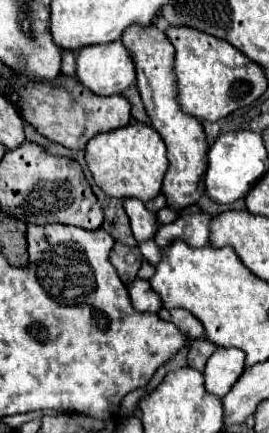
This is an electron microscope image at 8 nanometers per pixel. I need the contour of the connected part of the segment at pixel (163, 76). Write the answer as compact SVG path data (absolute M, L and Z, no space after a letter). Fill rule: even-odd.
M130 26L122 34L122 44L128 48L134 66L136 66L136 86L140 90L142 102L146 112L152 120L154 130L162 136L168 148L170 166L164 176L162 192L168 200L168 206L182 210L190 204L196 204L198 198L204 194L204 172L206 172L206 154L208 142L204 128L198 118L188 116L182 112L178 104L178 86L176 86L176 72L174 72L174 46L166 38L162 30L156 26Z

